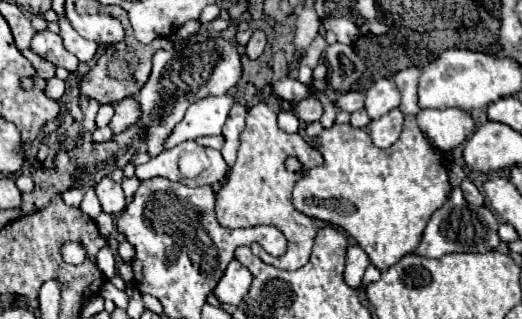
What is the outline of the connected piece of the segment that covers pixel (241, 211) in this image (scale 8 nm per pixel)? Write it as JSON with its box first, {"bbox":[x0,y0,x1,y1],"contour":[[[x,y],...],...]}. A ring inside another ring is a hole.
{"bbox":[216,102,324,270],"contour":[[[264,102],[252,106],[246,116],[246,128],[240,134],[238,160],[232,166],[226,186],[216,194],[216,220],[224,228],[254,228],[260,224],[268,224],[278,228],[286,240],[288,250],[282,256],[270,256],[260,248],[260,244],[252,244],[252,252],[266,264],[272,264],[280,270],[300,270],[310,260],[312,244],[318,232],[314,220],[292,206],[292,188],[304,172],[324,164],[324,158],[318,150],[310,148],[300,134],[286,134],[278,128],[276,112],[270,110]],[[286,158],[298,158],[302,168],[298,172],[288,172],[284,162]]]}

